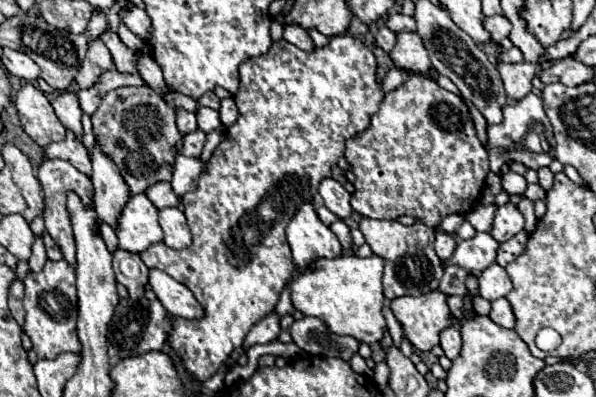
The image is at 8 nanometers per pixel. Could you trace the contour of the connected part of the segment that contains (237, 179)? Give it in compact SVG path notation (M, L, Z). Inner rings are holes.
M348 33L328 37L328 45L326 47L314 47L312 51L302 51L302 49L294 47L292 43L280 39L280 41L274 41L270 45L268 53L258 55L258 57L250 57L250 59L246 59L240 65L240 89L234 95L234 101L236 101L236 107L238 107L240 115L238 115L236 123L226 129L226 139L220 141L220 145L214 149L210 161L208 161L206 171L200 175L198 189L194 193L184 193L182 195L182 203L186 207L184 213L186 213L186 219L188 219L188 227L192 229L192 235L194 235L192 245L186 247L186 249L176 251L176 249L170 249L168 245L164 245L164 243L156 243L156 245L152 245L152 247L148 247L146 251L140 253L140 257L148 265L148 269L160 269L160 271L168 273L170 277L174 277L176 281L180 281L182 285L186 285L188 289L192 289L194 297L206 309L206 313L204 313L202 319L188 321L188 319L182 319L182 317L174 317L174 327L172 327L172 333L168 337L170 345L182 355L184 367L196 379L200 379L200 381L210 379L218 371L218 367L226 361L226 357L236 347L240 347L244 343L244 337L248 335L250 327L254 323L258 323L262 317L266 317L270 311L274 311L284 285L292 279L294 269L296 269L296 265L292 261L292 255L290 255L290 247L286 243L286 233L284 233L284 229L288 227L288 221L296 215L296 211L300 209L300 205L304 205L306 201L312 201L312 197L318 195L320 181L326 179L326 177L330 177L332 165L336 165L338 157L344 155L344 143L346 143L346 139L352 139L358 133L362 133L364 129L368 129L368 125L370 125L370 113L378 111L378 105L380 105L382 99L384 99L384 91L382 91L382 85L376 81L376 57L374 57L374 53L360 39L356 39L356 37L348 35ZM292 137L300 139L300 151L296 151L294 147L290 147L290 139Z

